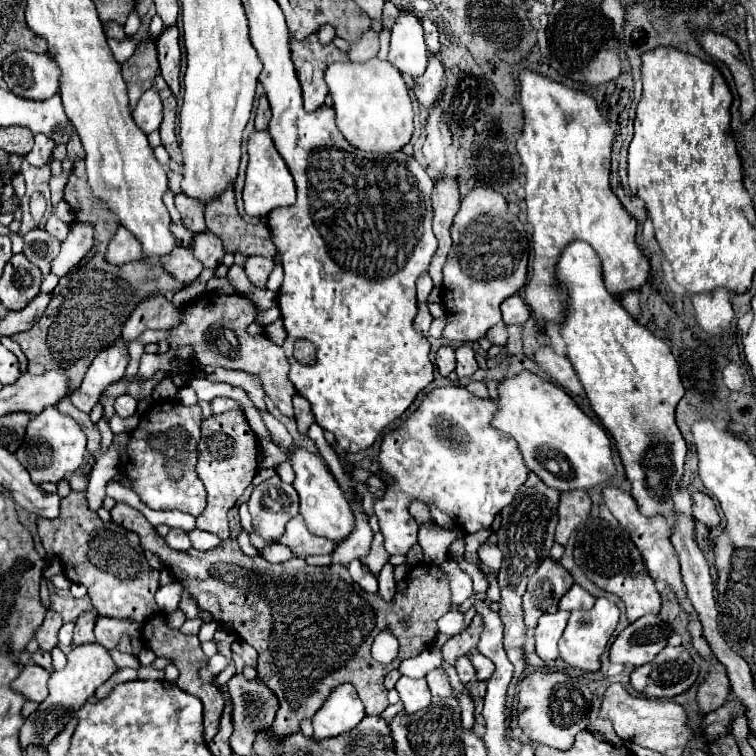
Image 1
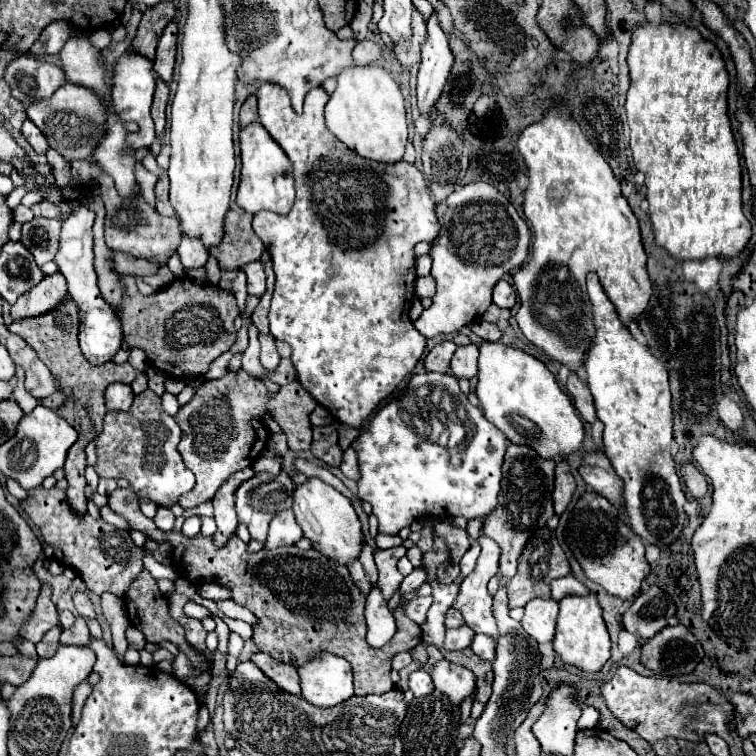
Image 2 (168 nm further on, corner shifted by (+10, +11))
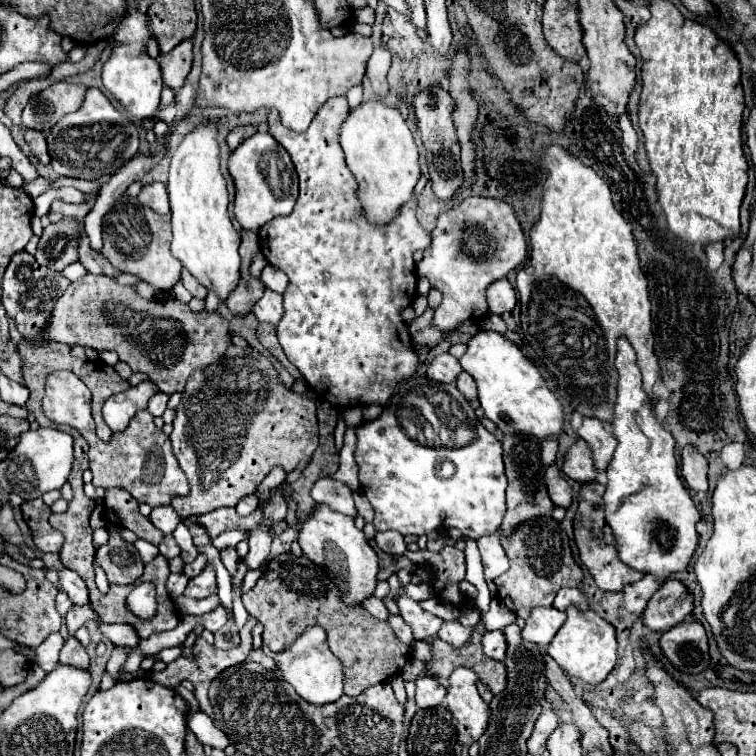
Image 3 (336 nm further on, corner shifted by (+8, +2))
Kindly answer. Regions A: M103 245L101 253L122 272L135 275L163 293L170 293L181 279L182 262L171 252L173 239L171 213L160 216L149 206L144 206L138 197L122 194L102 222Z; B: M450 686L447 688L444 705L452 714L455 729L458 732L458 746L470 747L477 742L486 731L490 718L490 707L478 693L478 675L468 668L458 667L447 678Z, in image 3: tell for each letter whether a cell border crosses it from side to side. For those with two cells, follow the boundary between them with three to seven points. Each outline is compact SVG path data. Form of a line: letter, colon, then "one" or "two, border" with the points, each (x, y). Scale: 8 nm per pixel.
A: one
B: one

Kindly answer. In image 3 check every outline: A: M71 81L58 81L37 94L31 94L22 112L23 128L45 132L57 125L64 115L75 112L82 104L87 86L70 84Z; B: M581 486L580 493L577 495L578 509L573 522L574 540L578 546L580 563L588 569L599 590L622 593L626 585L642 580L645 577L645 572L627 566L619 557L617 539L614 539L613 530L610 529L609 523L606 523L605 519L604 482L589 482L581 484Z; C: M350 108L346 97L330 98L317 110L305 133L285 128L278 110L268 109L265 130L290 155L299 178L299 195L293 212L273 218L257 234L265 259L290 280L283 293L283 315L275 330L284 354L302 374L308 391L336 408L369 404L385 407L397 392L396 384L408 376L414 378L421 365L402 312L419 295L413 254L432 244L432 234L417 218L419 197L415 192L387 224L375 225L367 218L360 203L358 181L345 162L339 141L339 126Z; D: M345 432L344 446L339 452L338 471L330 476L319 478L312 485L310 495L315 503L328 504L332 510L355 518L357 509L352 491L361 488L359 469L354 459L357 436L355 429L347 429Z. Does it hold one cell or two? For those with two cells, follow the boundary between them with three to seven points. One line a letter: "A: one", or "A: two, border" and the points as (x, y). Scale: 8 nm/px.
A: one
B: one
C: one
D: two, border (326, 477), (341, 481), (351, 491)

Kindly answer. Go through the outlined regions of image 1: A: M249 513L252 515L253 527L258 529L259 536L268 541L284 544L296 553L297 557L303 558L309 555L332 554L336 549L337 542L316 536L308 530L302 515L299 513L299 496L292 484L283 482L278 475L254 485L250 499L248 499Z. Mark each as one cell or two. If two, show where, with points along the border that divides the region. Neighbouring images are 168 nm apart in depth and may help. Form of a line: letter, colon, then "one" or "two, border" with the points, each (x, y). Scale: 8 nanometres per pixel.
A: two, border (299, 513), (285, 525), (281, 535), (273, 541)

